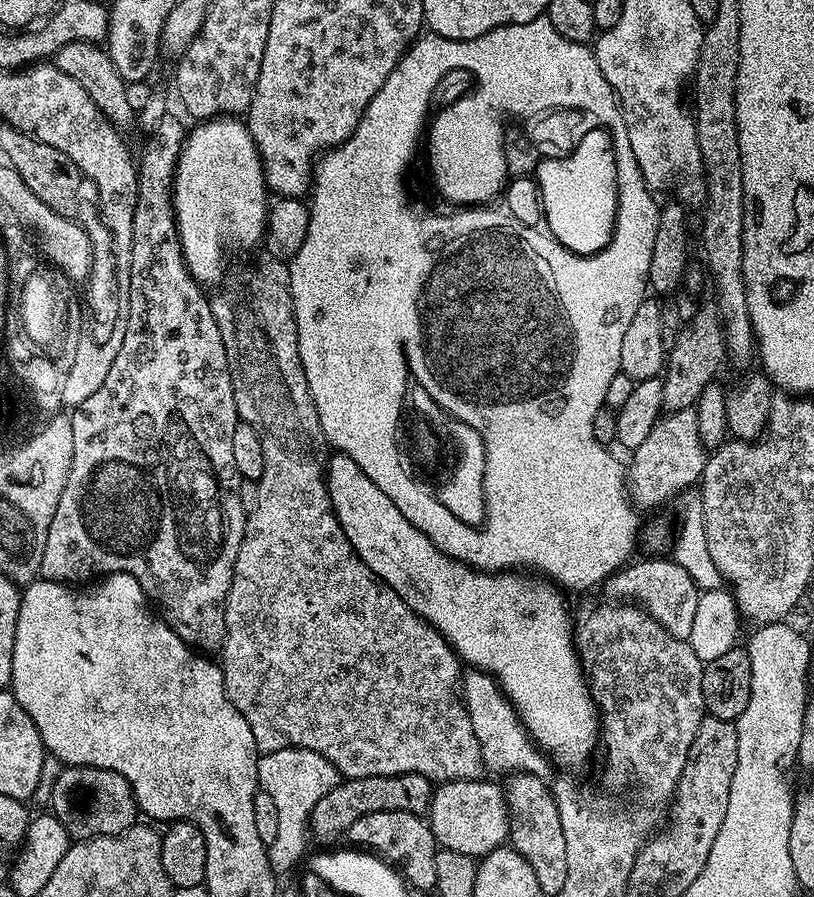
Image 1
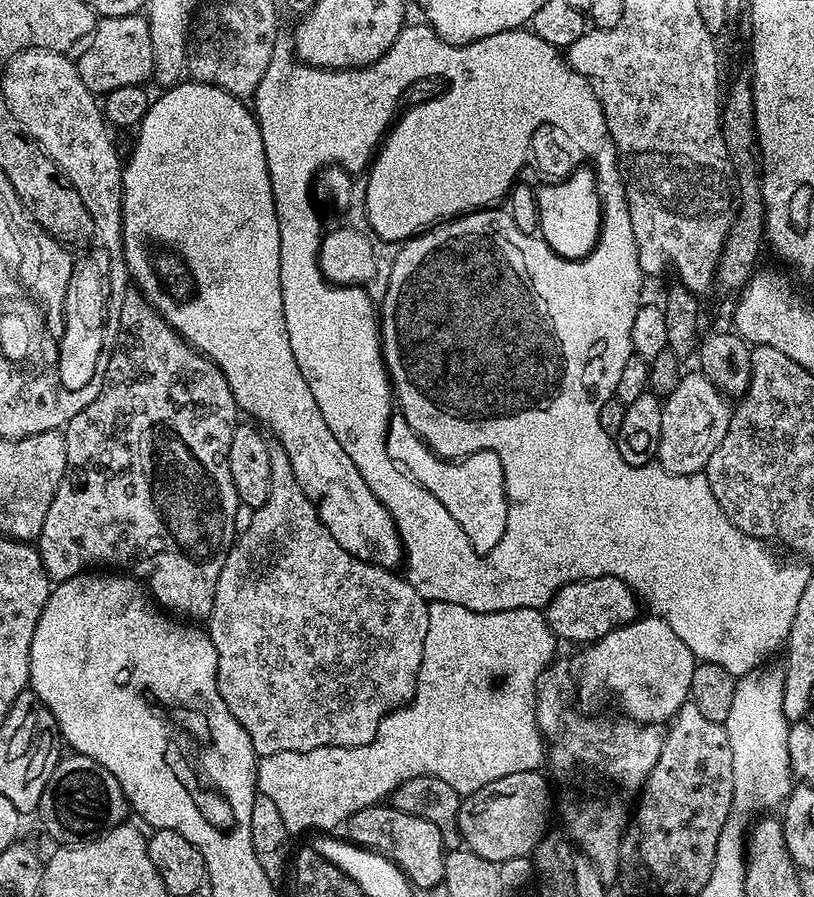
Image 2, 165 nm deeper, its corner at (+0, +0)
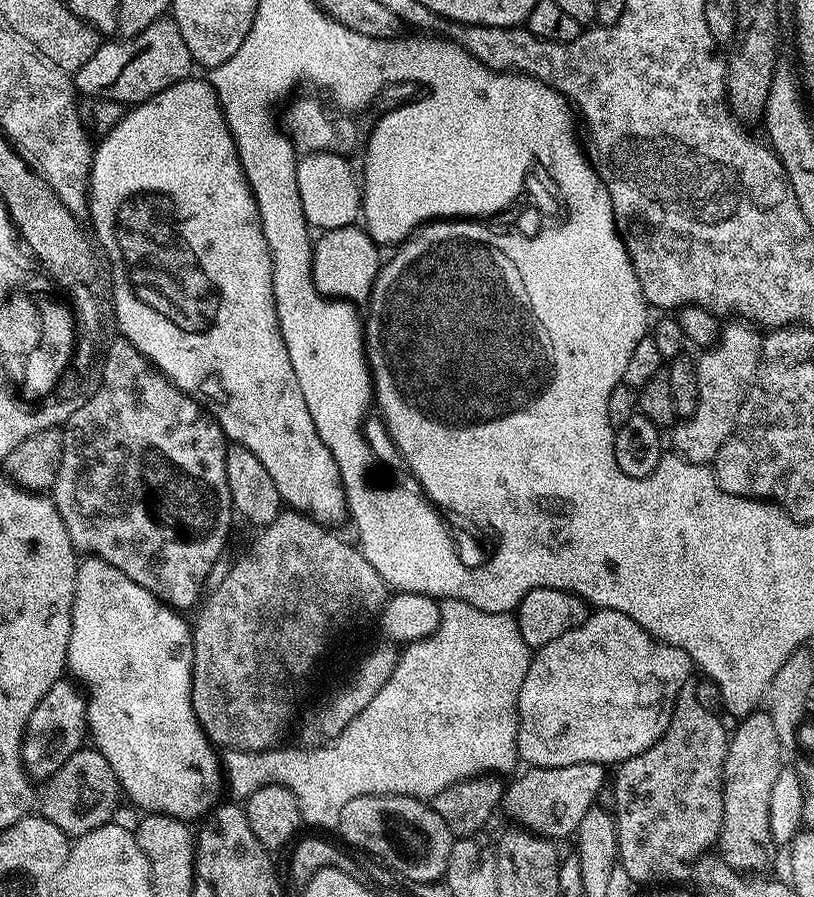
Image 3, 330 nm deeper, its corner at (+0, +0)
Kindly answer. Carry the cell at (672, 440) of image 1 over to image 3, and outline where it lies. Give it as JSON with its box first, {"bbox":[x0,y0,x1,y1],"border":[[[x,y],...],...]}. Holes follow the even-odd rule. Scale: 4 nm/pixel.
{"bbox":[671,318,764,465],"border":[[[739,318],[733,319],[732,324],[725,323],[720,329],[720,339],[711,345],[707,350],[699,353],[700,358],[695,361],[698,378],[698,404],[692,416],[681,419],[679,423],[671,429],[672,444],[675,455],[683,460],[689,460],[695,464],[711,465],[716,459],[718,450],[727,442],[728,435],[736,426],[736,419],[740,413],[740,407],[748,397],[748,391],[752,389],[752,383],[756,381],[756,371],[760,365],[760,355],[764,341],[761,333],[757,331],[751,323]]]}

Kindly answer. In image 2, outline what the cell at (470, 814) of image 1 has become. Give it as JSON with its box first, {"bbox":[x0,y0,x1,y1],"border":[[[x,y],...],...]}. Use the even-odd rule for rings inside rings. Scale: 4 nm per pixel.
{"bbox":[458,771,554,865],"border":[[[543,771],[523,772],[522,774],[506,774],[506,778],[498,778],[498,782],[490,782],[482,786],[474,794],[463,797],[458,810],[458,830],[463,847],[469,852],[478,854],[490,862],[501,865],[510,858],[531,857],[538,842],[549,831],[548,811],[554,808],[554,788]]]}

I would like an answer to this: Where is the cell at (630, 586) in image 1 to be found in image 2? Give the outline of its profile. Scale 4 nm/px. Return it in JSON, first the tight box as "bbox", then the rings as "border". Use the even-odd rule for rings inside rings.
{"bbox":[546,576,642,646],"border":[[[599,576],[589,580],[575,580],[562,586],[546,606],[550,630],[557,641],[569,640],[575,646],[592,644],[598,638],[618,630],[641,615],[642,608],[635,592],[626,582],[613,576]]]}

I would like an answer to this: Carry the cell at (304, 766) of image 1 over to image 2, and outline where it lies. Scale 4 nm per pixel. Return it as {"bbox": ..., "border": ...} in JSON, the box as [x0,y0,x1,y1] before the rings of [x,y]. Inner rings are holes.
{"bbox":[256,600,558,834],"border":[[[433,600],[428,605],[428,629],[424,639],[422,666],[416,675],[416,692],[412,695],[412,699],[381,718],[376,737],[366,746],[358,746],[357,748],[326,746],[305,752],[275,752],[269,756],[259,757],[256,765],[256,786],[259,795],[271,798],[274,801],[274,806],[278,806],[278,810],[282,814],[282,822],[286,822],[288,833],[310,832],[309,834],[312,834],[317,830],[332,830],[328,828],[336,828],[339,824],[341,827],[358,810],[387,801],[391,797],[392,791],[398,786],[402,786],[402,782],[406,782],[410,778],[418,778],[419,776],[442,778],[442,782],[454,786],[456,793],[463,798],[482,790],[482,786],[486,786],[490,782],[498,782],[498,778],[506,778],[506,774],[537,771],[543,760],[545,763],[546,744],[544,748],[545,737],[536,721],[536,698],[538,685],[541,683],[540,675],[547,670],[548,663],[551,662],[552,655],[556,652],[556,647],[558,647],[558,641],[550,630],[547,615],[541,609],[515,608],[501,612],[475,612],[474,610],[466,610],[466,606],[458,606],[454,602]]]}

